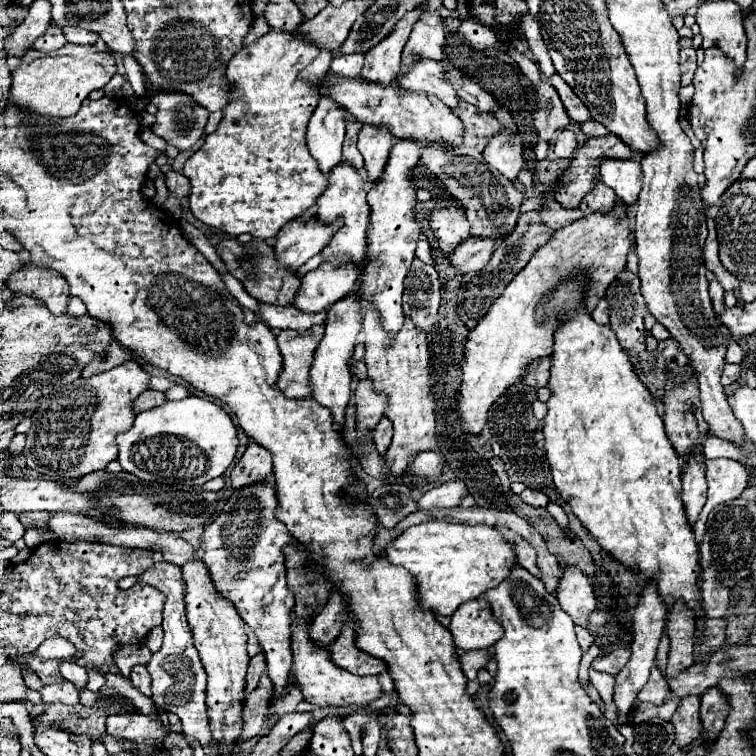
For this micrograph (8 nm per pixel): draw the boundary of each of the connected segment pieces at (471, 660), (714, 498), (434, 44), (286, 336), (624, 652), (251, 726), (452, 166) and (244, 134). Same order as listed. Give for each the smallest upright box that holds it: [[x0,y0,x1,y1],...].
[[460,649,492,681],[693,459,748,548],[400,11,444,73],[278,325,324,399],[590,647,630,675],[240,673,274,743],[420,101,524,239],[182,29,332,239]]

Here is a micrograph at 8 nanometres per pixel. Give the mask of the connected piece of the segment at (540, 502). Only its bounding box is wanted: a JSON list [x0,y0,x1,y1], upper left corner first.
[520,489,548,507]

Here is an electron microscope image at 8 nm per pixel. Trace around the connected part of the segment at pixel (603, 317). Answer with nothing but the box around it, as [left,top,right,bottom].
[592,299,608,325]

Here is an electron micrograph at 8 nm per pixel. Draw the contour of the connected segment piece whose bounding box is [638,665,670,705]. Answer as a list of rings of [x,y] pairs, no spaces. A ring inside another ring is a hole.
[[[654,665],[652,671],[650,671],[648,683],[638,691],[638,701],[648,701],[648,703],[654,703],[654,705],[662,705],[662,701],[666,699],[668,693],[670,693],[668,683],[664,681],[658,667]]]

